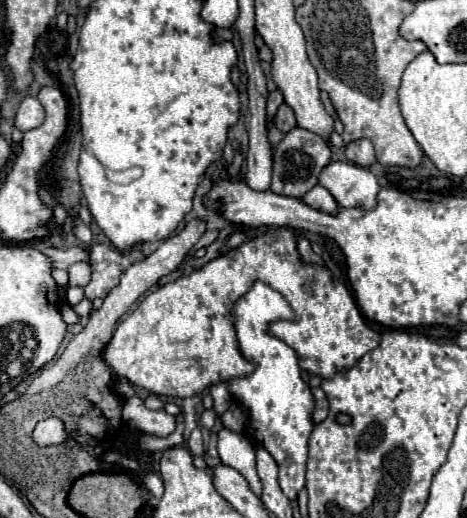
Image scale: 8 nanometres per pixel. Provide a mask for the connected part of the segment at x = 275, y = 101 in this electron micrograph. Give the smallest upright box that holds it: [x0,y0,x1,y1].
[267,90,283,120]

